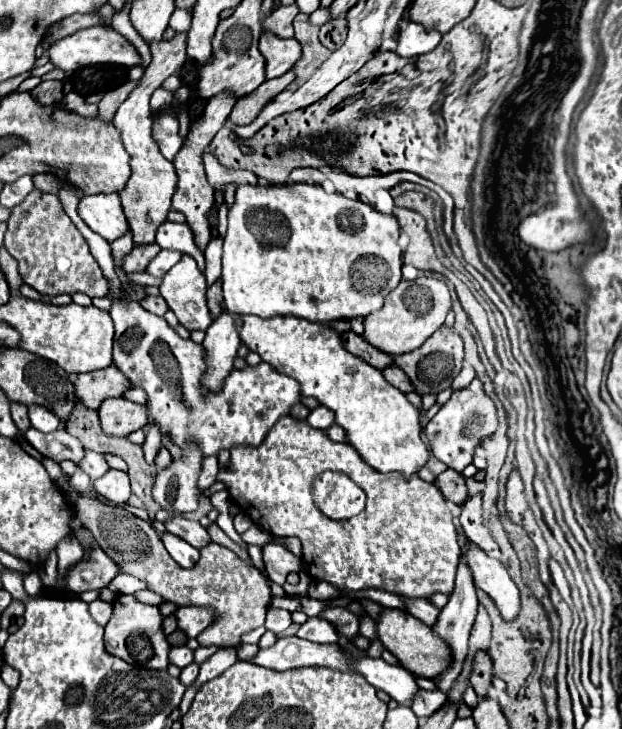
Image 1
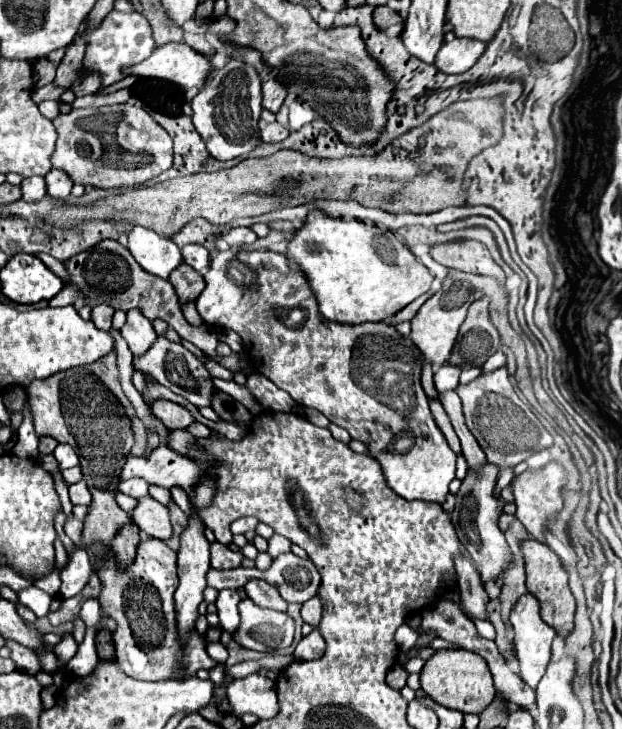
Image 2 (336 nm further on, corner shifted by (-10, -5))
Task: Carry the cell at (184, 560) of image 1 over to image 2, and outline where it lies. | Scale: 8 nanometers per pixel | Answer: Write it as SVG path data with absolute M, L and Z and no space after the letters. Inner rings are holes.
M221 590L219 598L217 598L217 616L219 622L223 626L225 632L229 632L231 636L237 632L239 628L239 610L237 604L241 602L241 596L237 594L237 590Z

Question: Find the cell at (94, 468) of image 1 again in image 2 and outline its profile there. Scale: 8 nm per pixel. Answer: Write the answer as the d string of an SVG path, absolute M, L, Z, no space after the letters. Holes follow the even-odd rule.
M129 478L129 480L123 480L119 484L119 490L127 496L133 496L133 498L143 498L143 496L149 496L149 484L145 480L139 480L139 478Z

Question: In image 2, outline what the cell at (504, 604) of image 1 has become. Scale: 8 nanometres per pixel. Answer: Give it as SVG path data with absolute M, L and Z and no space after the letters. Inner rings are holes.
M531 594L523 596L523 598L513 606L513 610L511 610L511 624L513 624L513 632L515 632L513 646L515 646L517 660L519 660L519 674L521 674L521 678L523 678L531 688L537 688L537 684L539 684L539 680L543 678L545 668L547 668L547 664L549 664L549 658L551 658L551 642L553 642L553 636L555 636L557 632L541 620L539 602L537 602L535 596L531 596Z

